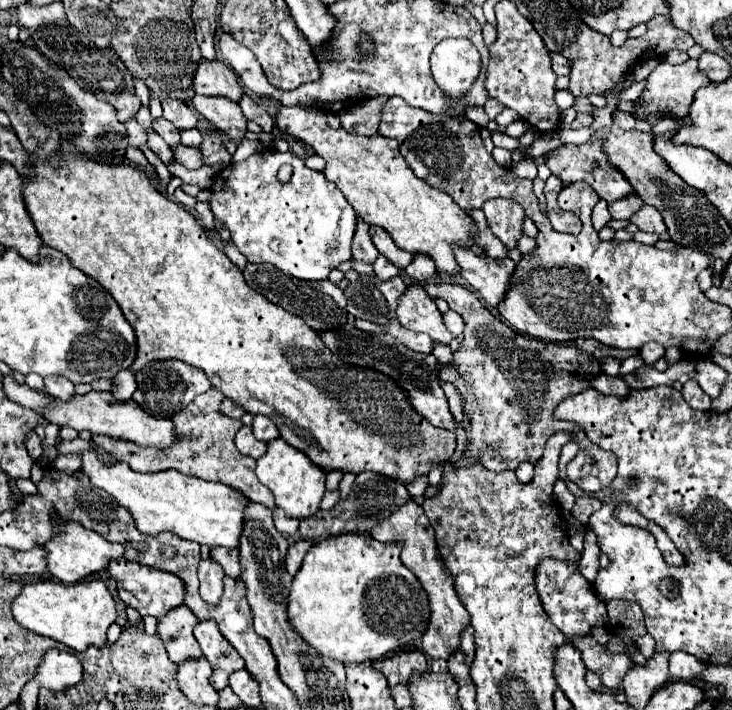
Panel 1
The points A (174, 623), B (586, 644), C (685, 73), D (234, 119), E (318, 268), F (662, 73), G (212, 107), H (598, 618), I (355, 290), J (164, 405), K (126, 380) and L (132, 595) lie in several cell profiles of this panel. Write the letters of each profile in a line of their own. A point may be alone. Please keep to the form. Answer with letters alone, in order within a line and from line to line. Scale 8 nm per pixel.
A
B
C F
D G
E
H
I
J
K
L

